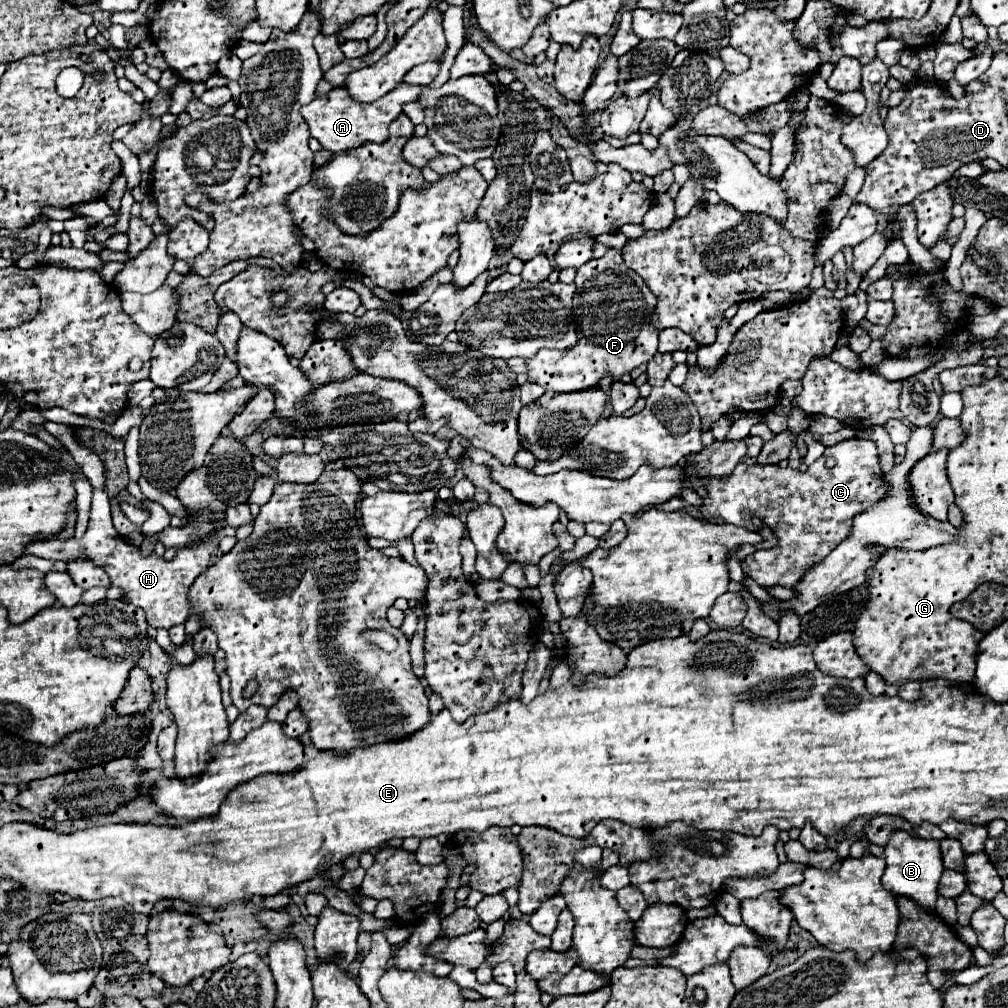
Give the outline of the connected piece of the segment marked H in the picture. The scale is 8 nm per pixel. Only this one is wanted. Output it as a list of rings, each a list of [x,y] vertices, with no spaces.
[[[46,421],[44,428],[66,446],[66,450],[72,454],[76,464],[82,468],[84,476],[90,480],[90,484],[94,488],[92,512],[90,512],[88,530],[82,540],[72,538],[66,542],[58,542],[58,540],[32,542],[32,546],[28,546],[28,550],[24,550],[24,554],[34,554],[34,556],[40,556],[40,558],[46,558],[52,562],[54,560],[68,562],[68,560],[76,558],[78,554],[82,554],[82,556],[94,560],[98,566],[102,566],[108,572],[108,576],[112,578],[112,586],[120,588],[128,602],[144,608],[146,620],[150,626],[170,630],[172,626],[186,622],[186,618],[190,616],[188,590],[190,590],[192,582],[214,562],[214,558],[220,556],[220,552],[218,552],[218,544],[222,538],[220,530],[216,530],[204,538],[194,538],[194,542],[190,542],[188,546],[178,548],[176,556],[168,562],[164,558],[160,558],[156,552],[152,552],[150,556],[144,556],[138,546],[124,542],[124,538],[120,538],[112,526],[110,500],[104,492],[104,466],[102,466],[100,458],[94,452],[86,450],[84,446],[76,444],[76,440],[72,438],[72,432],[66,424],[54,424],[54,422]]]

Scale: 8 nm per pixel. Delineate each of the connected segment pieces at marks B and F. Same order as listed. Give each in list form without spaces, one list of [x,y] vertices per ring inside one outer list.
[[[896,830],[892,832],[884,848],[884,860],[886,860],[886,872],[882,876],[882,882],[884,886],[888,886],[890,892],[898,896],[914,898],[926,910],[936,908],[938,880],[944,870],[944,864],[940,862],[940,842],[938,840],[924,840],[924,838],[908,834],[906,830]]]
[[[610,248],[602,258],[592,258],[578,268],[576,274],[576,294],[574,294],[574,314],[578,326],[578,342],[570,350],[540,350],[534,358],[526,360],[530,382],[538,382],[544,390],[554,392],[576,392],[586,390],[588,386],[596,386],[600,378],[612,376],[612,380],[620,380],[620,376],[632,372],[636,366],[648,362],[658,348],[658,330],[652,326],[652,314],[656,308],[656,296],[648,290],[644,280],[624,266],[620,250]]]

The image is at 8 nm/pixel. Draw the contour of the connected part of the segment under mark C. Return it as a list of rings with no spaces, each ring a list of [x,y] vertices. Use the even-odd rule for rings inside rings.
[[[852,438],[838,442],[836,446],[826,448],[824,456],[818,458],[812,466],[808,466],[806,472],[792,470],[792,468],[782,468],[778,464],[768,464],[768,466],[758,466],[758,464],[744,464],[740,462],[734,472],[728,478],[710,478],[706,486],[706,498],[702,500],[702,506],[698,508],[702,518],[714,520],[722,518],[724,522],[738,524],[738,526],[748,526],[752,516],[758,516],[760,522],[764,522],[768,528],[776,532],[778,546],[770,550],[756,550],[752,556],[742,560],[744,574],[758,582],[762,588],[770,590],[774,586],[784,586],[784,588],[796,588],[800,578],[818,562],[822,562],[848,534],[852,532],[852,522],[854,516],[868,510],[880,498],[886,494],[886,484],[882,480],[880,464],[878,464],[878,450],[872,440],[864,438]],[[832,456],[836,460],[834,468],[828,468],[824,462],[826,458]]]

